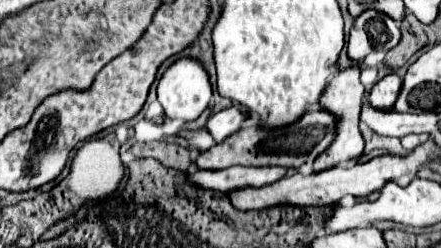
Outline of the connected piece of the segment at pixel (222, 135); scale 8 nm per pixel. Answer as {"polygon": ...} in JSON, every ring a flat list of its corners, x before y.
{"polygon":[[232,105,208,119,208,131,218,143,222,143,244,125,244,121,248,119,246,115,248,113,244,109,240,109,238,105]]}

